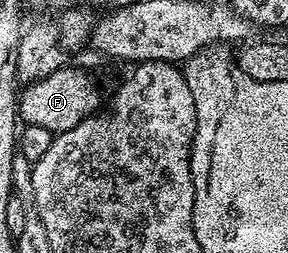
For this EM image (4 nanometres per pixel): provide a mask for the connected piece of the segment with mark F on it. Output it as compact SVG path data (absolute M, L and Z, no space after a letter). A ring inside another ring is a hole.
M68 64L45 74L35 82L27 83L18 94L18 114L27 125L37 125L52 131L53 135L74 128L82 120L93 117L101 109L100 90L84 70L75 70Z

